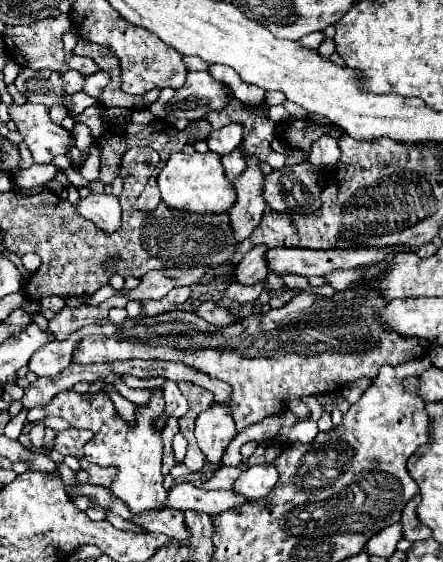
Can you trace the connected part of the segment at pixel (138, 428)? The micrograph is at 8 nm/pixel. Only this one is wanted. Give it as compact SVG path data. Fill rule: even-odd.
M159 389L153 391L147 407L137 409L137 423L131 427L115 413L113 403L105 393L85 399L85 395L79 395L75 391L63 391L49 405L31 409L27 413L27 421L35 423L41 421L45 415L57 415L69 421L77 429L91 429L95 433L95 439L85 445L85 459L99 467L107 465L119 467L119 473L111 485L111 493L119 501L123 501L133 515L139 515L141 511L159 511L165 507L167 501L167 491L163 489L163 475L161 475L163 441L161 435L153 429L153 421L161 413L163 413L163 391ZM149 489L155 489L155 493L151 493Z

